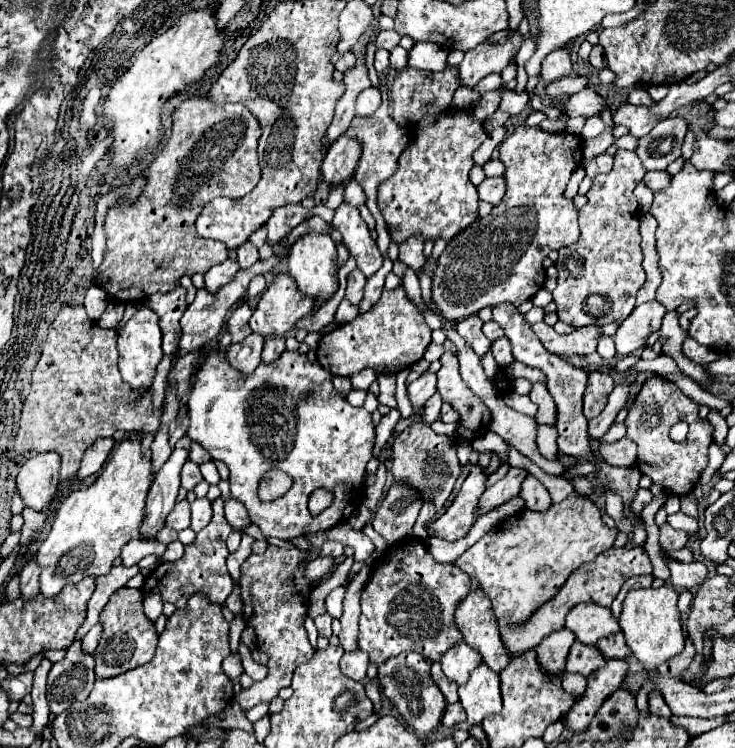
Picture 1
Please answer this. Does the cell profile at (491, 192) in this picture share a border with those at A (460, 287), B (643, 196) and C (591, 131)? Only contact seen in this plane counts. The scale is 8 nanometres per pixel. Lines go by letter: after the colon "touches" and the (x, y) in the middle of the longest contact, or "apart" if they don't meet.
A: touches (505, 191)
B: apart
C: apart

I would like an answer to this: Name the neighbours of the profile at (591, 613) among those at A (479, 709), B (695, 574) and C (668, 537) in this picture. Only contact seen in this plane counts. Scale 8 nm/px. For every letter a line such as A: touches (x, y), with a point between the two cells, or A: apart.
A: apart
B: apart
C: apart

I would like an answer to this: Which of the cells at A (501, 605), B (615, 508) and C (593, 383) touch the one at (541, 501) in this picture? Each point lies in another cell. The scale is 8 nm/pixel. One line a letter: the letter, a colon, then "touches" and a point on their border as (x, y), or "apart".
A: touches (539, 511)
B: apart
C: apart

